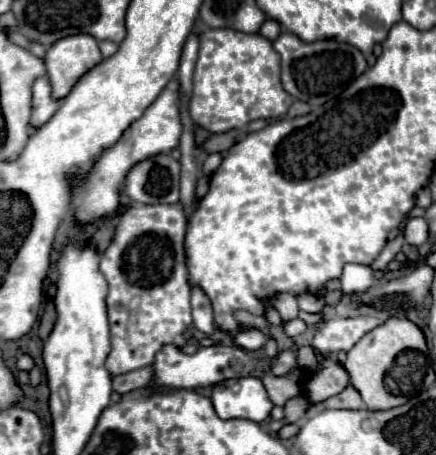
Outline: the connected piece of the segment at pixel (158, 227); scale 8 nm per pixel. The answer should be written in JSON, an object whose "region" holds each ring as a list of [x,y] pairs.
{"region":[[[134,205],[120,215],[120,223],[100,259],[100,273],[108,281],[108,321],[112,349],[106,369],[122,375],[154,361],[162,345],[176,343],[192,323],[190,281],[184,251],[186,219],[182,205]]]}

